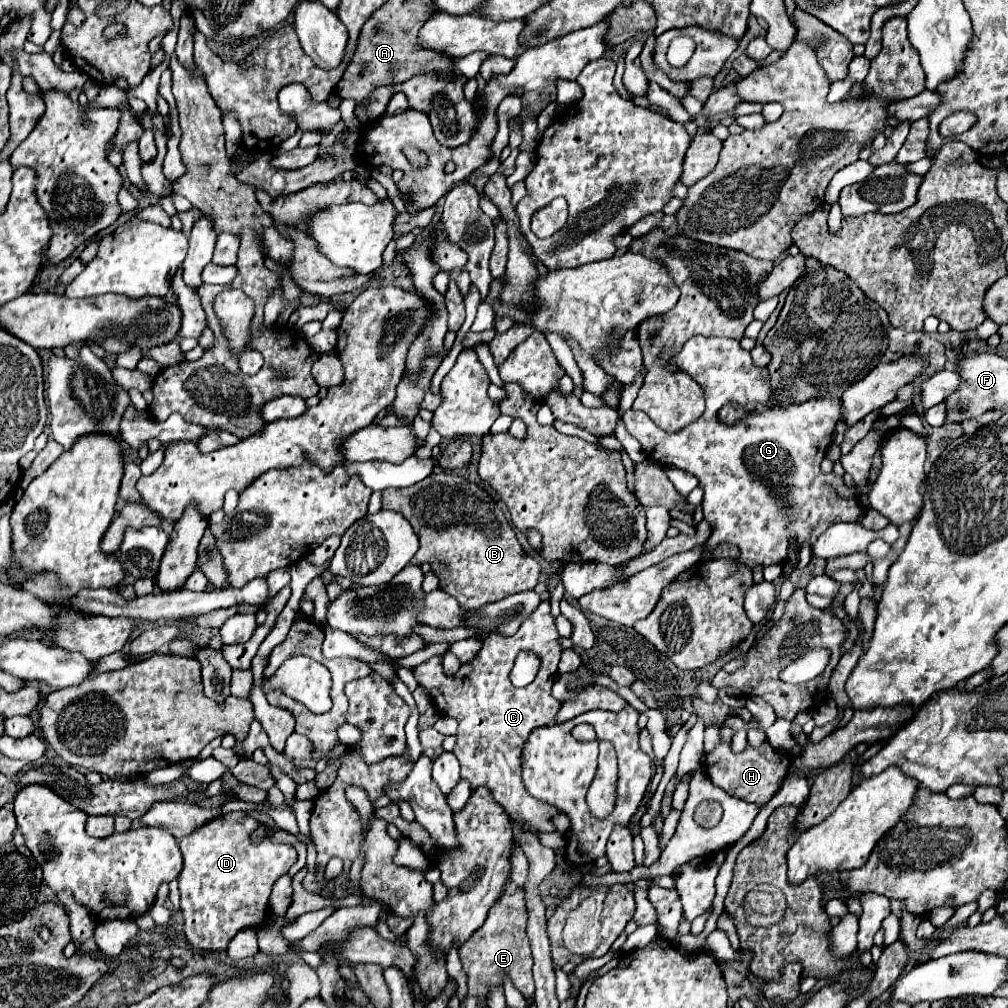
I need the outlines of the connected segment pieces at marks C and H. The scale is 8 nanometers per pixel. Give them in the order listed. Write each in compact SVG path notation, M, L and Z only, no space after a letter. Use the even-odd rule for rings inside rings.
M542 601L514 635L490 635L476 657L464 663L456 675L444 675L442 657L432 657L430 661L412 669L416 681L428 689L438 713L450 715L460 723L454 755L458 757L462 777L470 781L472 791L478 785L486 785L492 791L494 801L500 803L512 819L522 821L534 833L554 831L550 817L558 811L528 795L524 781L520 779L522 747L536 727L554 725L554 715L560 709L560 703L556 703L556 699L550 695L562 651L558 637L560 635L554 627L554 617L550 615L550 601ZM520 651L536 653L540 657L540 669L530 685L518 689L510 681L510 671Z
M722 729L722 741L720 745L708 753L704 757L704 769L710 777L710 781L724 789L726 793L738 797L742 801L750 803L766 803L772 799L772 795L780 789L784 777L786 777L786 771L792 763L792 757L790 755L784 755L776 749L772 749L768 745L768 741L760 747L760 749L754 749L754 747L746 747L742 753L732 753L730 751L730 739L732 739L732 731L730 729Z

